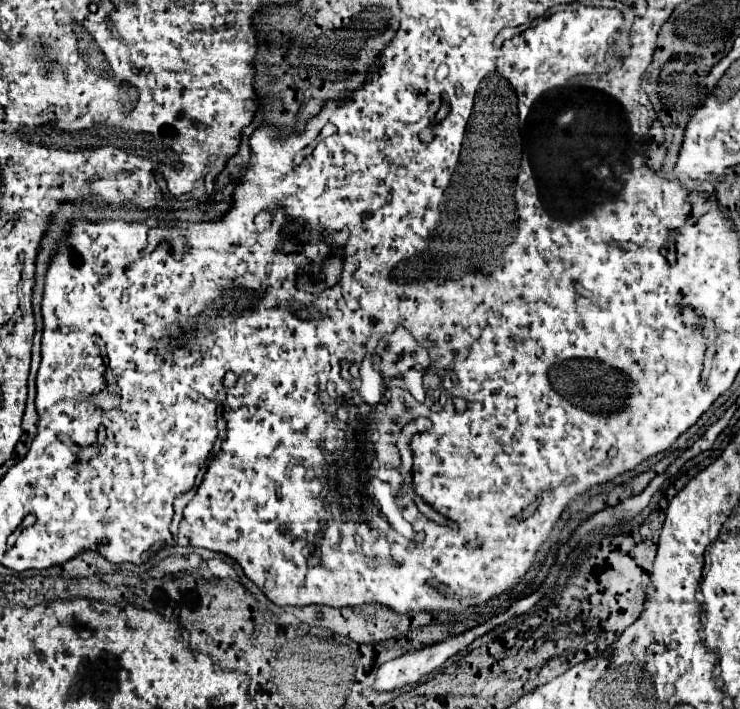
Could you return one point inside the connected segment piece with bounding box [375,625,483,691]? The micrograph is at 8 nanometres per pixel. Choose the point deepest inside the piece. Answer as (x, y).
(406, 670)

